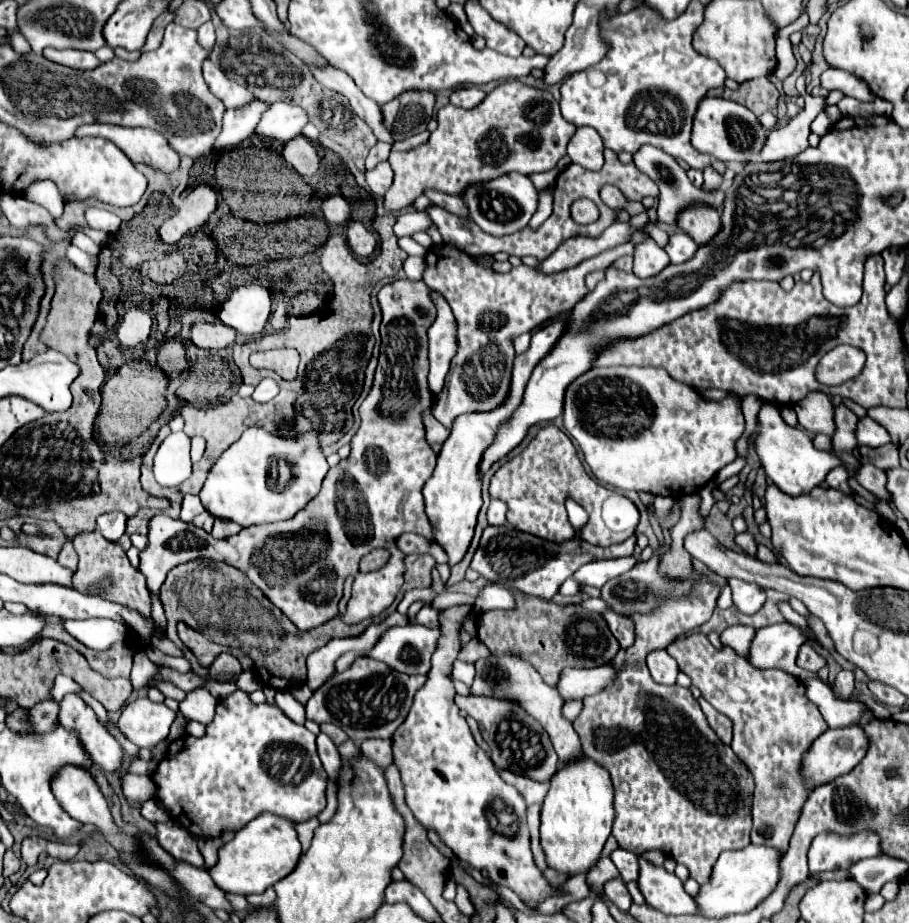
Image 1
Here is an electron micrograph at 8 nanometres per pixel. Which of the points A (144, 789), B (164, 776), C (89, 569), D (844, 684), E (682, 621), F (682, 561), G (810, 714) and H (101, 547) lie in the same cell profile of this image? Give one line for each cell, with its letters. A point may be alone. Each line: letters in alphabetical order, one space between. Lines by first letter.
A
B
C H
D
E F
G

